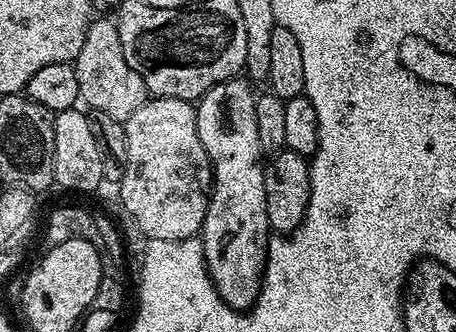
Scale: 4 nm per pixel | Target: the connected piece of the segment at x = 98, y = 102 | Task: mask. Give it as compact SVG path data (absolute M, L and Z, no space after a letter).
M97 17L90 22L75 66L79 77L80 102L86 103L84 106L90 112L107 113L107 117L124 121L147 98L143 77L139 77L139 73L127 65L127 57L123 57L123 45L119 45L119 29L112 18Z

